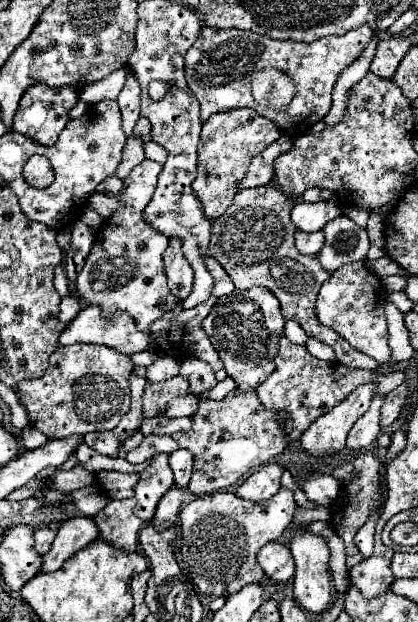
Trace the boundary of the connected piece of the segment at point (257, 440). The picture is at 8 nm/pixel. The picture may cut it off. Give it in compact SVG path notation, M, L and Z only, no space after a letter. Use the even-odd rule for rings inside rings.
M186 358L182 362L180 374L188 378L190 392L198 396L200 404L198 412L192 416L194 424L190 432L172 436L180 448L186 448L194 454L194 472L188 484L188 490L194 494L210 494L238 482L250 470L266 464L288 446L286 432L282 432L282 418L278 418L278 412L270 412L258 400L254 390L242 392L236 388L220 402L202 398L198 392L204 392L216 384L216 378L212 372L208 372L208 368L210 366L198 358Z

